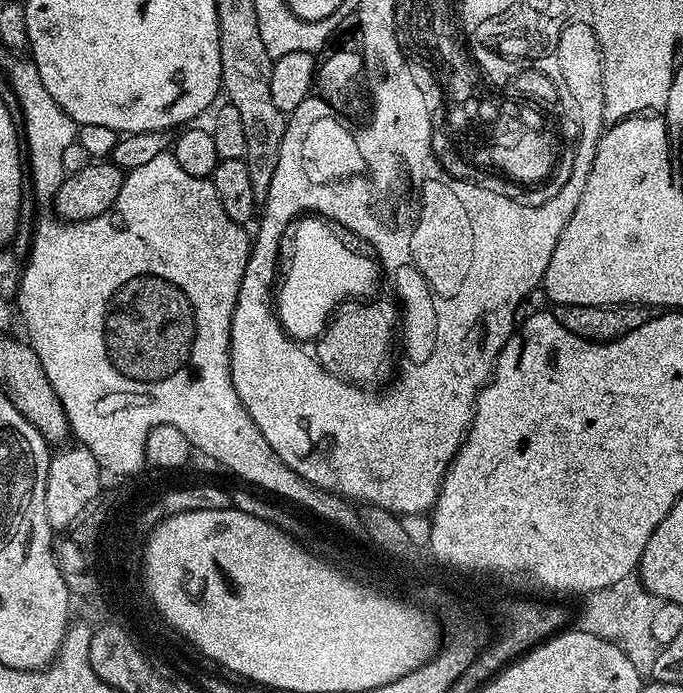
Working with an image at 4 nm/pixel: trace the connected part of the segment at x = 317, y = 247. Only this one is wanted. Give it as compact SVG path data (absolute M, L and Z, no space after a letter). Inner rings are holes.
M308 214L295 225L292 236L292 261L288 264L288 273L283 273L278 284L278 295L274 300L274 307L280 317L280 325L284 328L292 328L296 336L308 336L311 340L317 339L326 326L328 311L340 307L346 300L353 298L368 298L380 284L380 272L382 268L371 255L363 256L360 252L355 252L344 240L339 240L332 233L333 225Z

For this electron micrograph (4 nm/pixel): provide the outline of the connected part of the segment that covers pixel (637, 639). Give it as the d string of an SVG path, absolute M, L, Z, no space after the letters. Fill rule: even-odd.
M635 575L622 578L622 582L614 582L614 586L606 586L597 592L587 593L584 609L580 612L579 631L594 634L594 638L602 638L608 644L618 646L630 662L642 674L651 673L658 645L650 625L654 623L654 610L658 603L655 596L645 588Z

